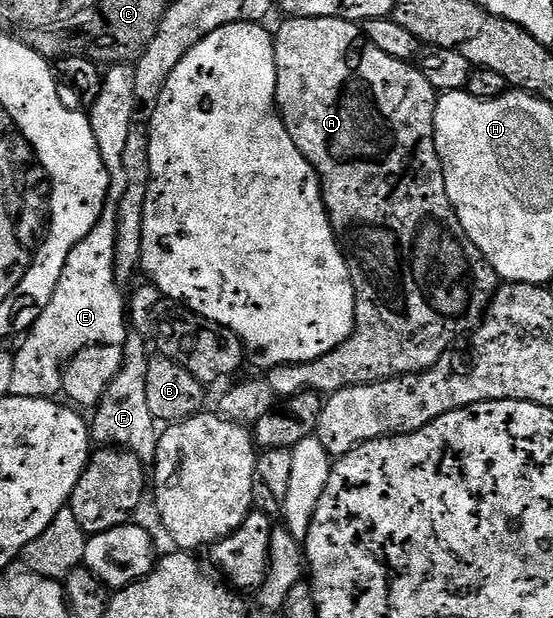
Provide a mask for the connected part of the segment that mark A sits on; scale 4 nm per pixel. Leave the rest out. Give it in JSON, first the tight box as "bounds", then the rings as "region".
{"bounds":[267,18,499,400],"region":[[[290,18],[284,19],[278,30],[275,30],[273,47],[275,48],[275,68],[277,69],[277,113],[281,115],[287,132],[291,132],[291,140],[295,140],[295,148],[303,152],[303,156],[311,165],[313,171],[321,179],[321,198],[325,202],[325,210],[329,213],[329,223],[337,233],[337,243],[345,251],[345,263],[349,265],[351,284],[355,288],[355,316],[357,326],[353,335],[339,348],[326,354],[299,360],[293,366],[273,366],[267,371],[267,381],[271,392],[278,399],[284,400],[302,394],[308,390],[322,396],[339,392],[343,388],[362,386],[372,382],[382,382],[388,378],[402,378],[405,374],[421,374],[433,367],[450,349],[449,346],[460,334],[468,335],[481,325],[493,300],[499,279],[491,264],[475,248],[475,244],[465,235],[453,211],[451,200],[447,196],[447,184],[443,176],[441,158],[435,148],[433,125],[435,124],[435,108],[439,92],[427,80],[427,76],[413,62],[395,60],[395,56],[387,56],[380,48],[366,43],[356,25],[338,18]]]}

